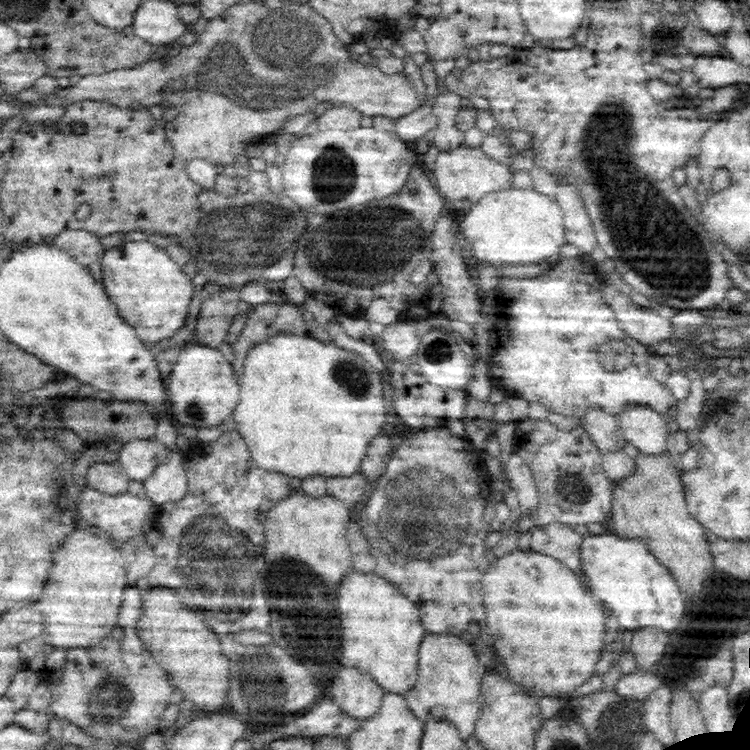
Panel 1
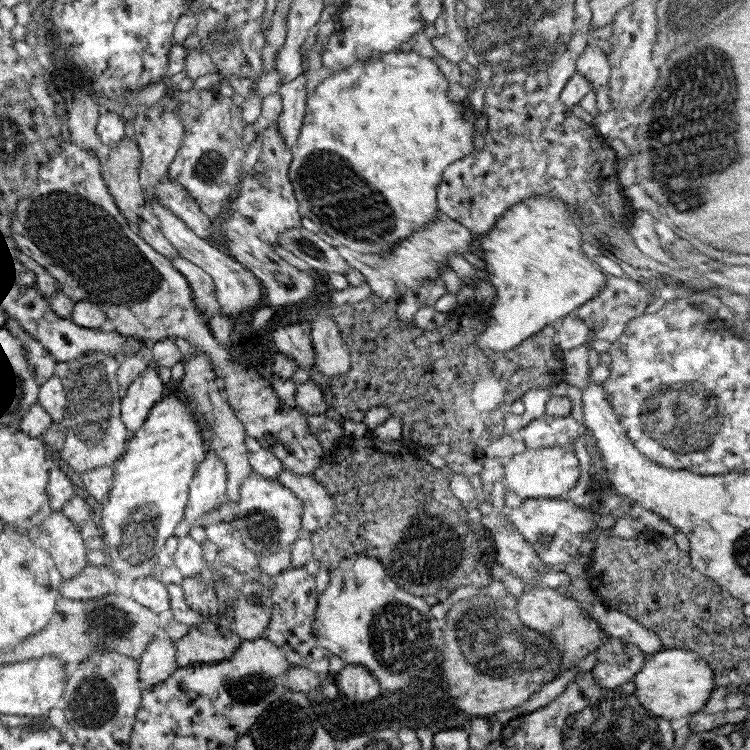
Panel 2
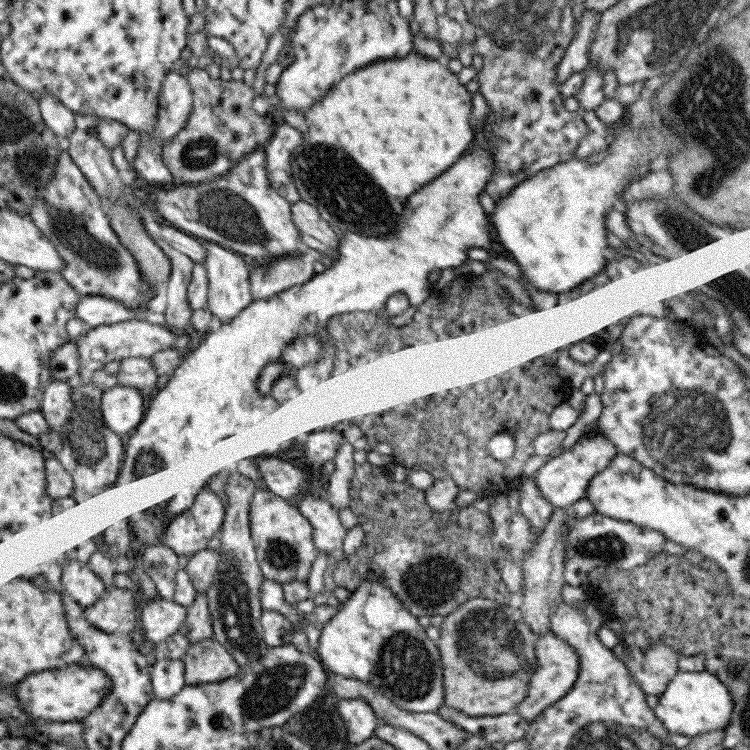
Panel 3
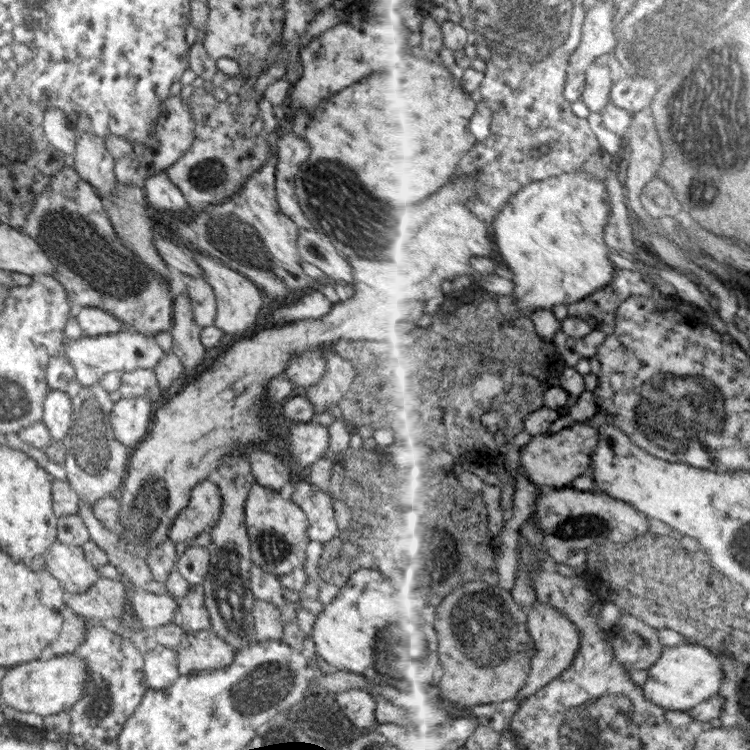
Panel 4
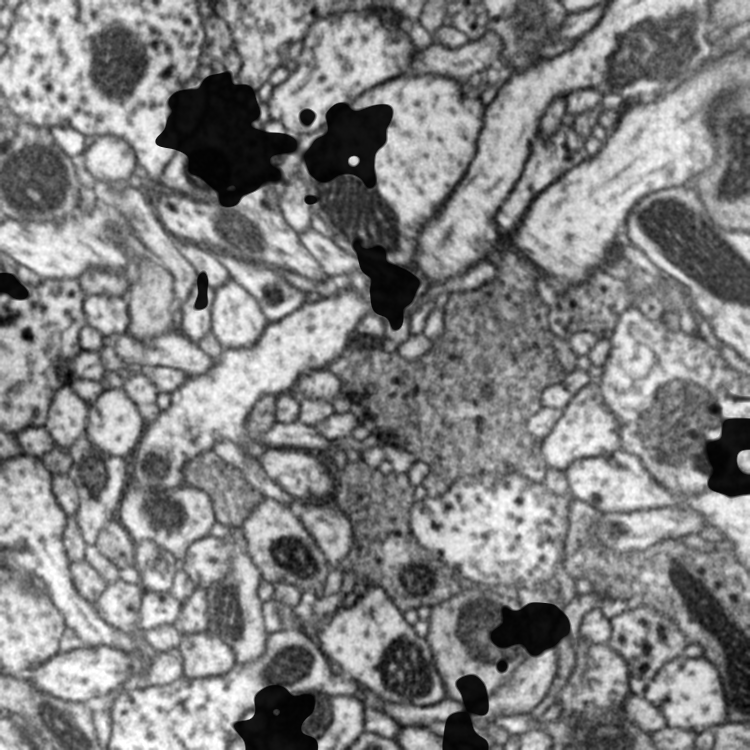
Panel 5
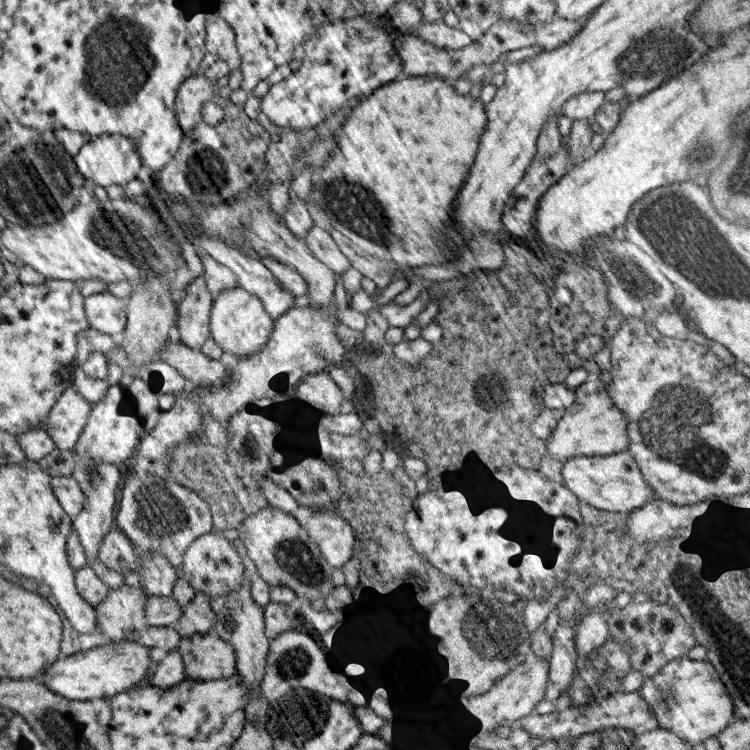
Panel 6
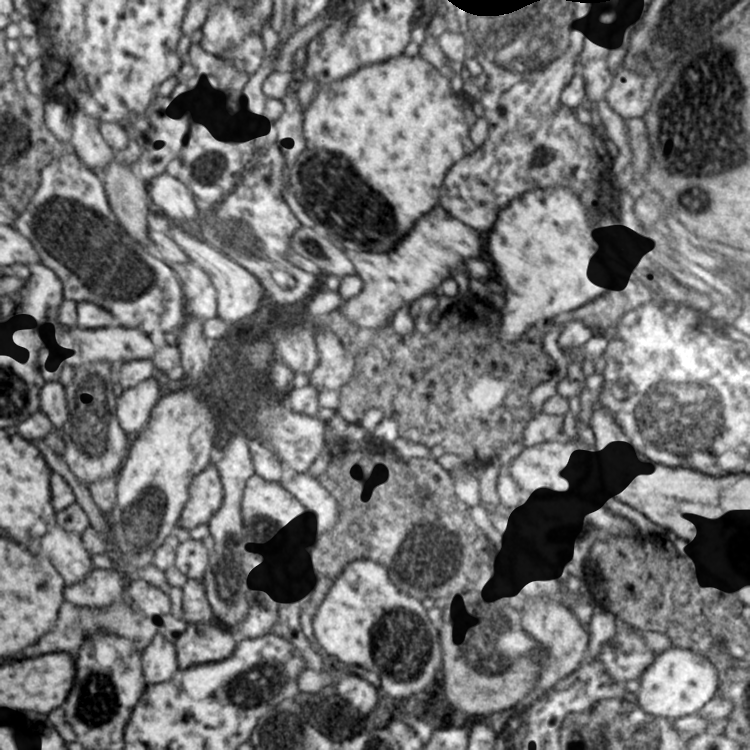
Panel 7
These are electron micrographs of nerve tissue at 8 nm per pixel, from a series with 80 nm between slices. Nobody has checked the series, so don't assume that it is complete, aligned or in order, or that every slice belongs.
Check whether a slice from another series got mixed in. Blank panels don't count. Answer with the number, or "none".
1

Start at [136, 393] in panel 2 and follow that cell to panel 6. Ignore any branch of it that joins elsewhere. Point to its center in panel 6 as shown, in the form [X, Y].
[112, 432]

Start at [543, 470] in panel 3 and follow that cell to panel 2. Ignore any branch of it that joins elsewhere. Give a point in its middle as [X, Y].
[540, 473]

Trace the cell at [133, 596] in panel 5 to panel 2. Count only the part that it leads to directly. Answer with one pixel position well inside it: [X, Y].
[93, 582]

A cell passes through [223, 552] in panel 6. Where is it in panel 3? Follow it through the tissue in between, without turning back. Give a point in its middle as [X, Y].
[202, 567]

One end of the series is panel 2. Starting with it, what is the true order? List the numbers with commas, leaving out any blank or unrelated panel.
2, 7, 4, 3, 5, 6

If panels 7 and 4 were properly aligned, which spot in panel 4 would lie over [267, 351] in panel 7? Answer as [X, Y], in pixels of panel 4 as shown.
[267, 357]

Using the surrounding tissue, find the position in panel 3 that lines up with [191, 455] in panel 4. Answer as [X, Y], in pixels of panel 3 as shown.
[187, 439]

